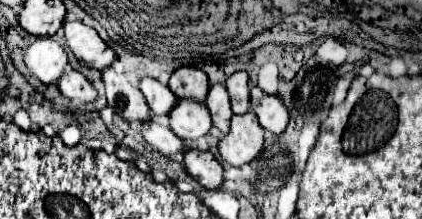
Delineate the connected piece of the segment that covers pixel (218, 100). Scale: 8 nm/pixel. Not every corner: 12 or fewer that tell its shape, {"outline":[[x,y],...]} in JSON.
{"outline":[[213,85],[205,99],[213,125],[229,131],[231,111],[225,85]]}

